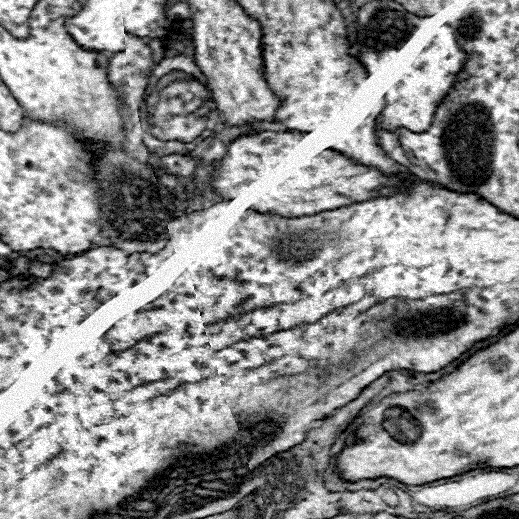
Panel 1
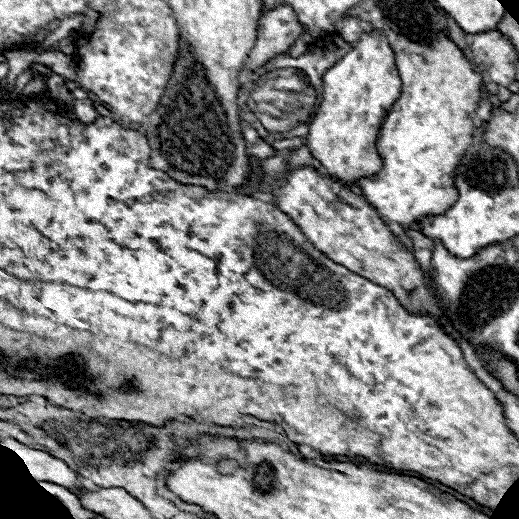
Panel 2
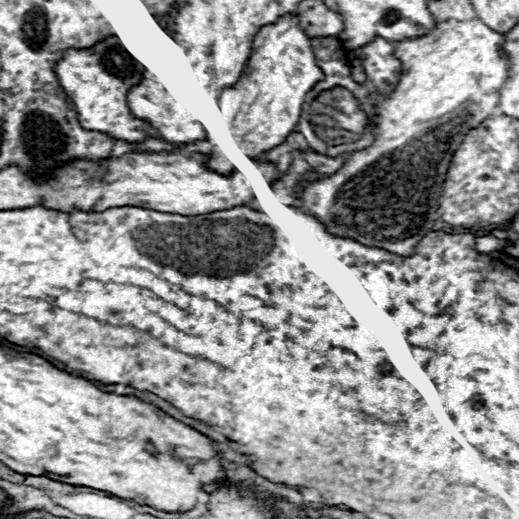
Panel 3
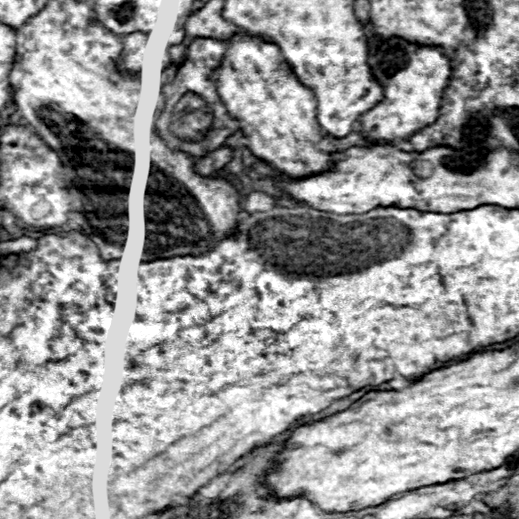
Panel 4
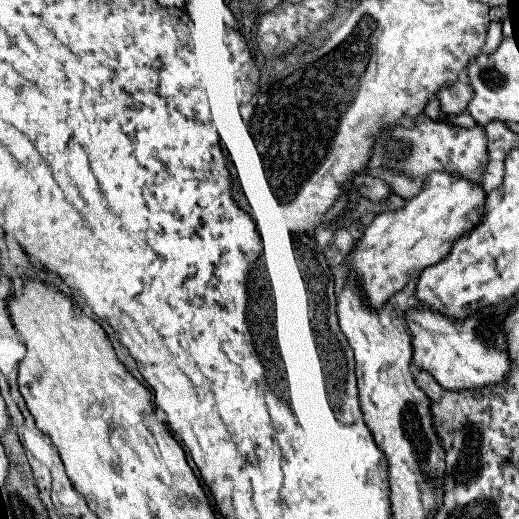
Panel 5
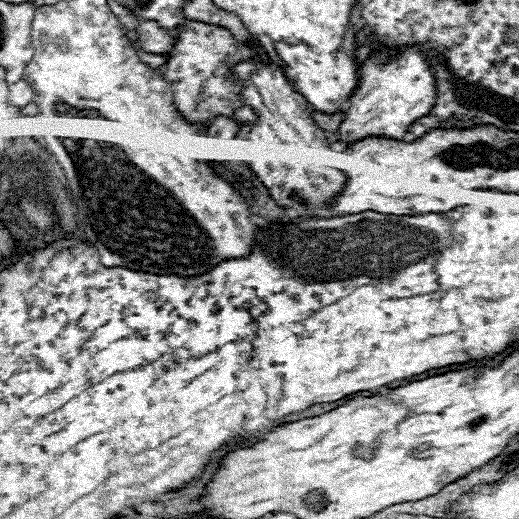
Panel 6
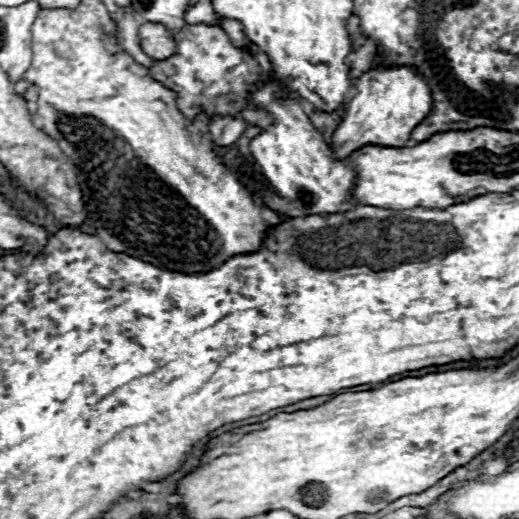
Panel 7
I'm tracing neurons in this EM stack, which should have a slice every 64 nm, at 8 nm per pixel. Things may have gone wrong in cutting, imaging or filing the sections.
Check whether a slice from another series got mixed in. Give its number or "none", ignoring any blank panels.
none

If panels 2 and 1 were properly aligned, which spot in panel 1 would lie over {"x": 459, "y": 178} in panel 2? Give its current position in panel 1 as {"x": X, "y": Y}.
{"x": 362, "y": 52}

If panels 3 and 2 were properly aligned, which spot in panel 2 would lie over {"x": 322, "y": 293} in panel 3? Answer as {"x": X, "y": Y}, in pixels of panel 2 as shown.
{"x": 179, "y": 228}

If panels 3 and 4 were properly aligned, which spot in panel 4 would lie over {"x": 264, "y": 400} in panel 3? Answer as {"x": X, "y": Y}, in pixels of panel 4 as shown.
{"x": 256, "y": 396}

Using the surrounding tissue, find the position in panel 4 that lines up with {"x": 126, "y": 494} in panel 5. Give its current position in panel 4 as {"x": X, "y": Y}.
{"x": 462, "y": 436}

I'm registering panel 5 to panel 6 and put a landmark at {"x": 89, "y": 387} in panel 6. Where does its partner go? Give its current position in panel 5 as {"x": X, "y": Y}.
{"x": 99, "y": 125}

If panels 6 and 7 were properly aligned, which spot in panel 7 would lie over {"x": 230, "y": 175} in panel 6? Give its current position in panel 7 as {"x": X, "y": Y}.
{"x": 231, "y": 166}

